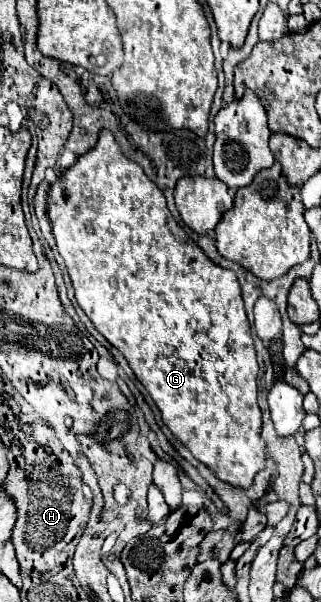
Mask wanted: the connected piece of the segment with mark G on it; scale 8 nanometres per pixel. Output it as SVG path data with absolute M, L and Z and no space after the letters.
M103 129L99 135L97 145L87 153L81 155L73 167L69 167L49 189L49 205L47 205L47 215L51 219L53 231L55 231L55 241L57 249L65 261L67 273L71 277L71 283L75 287L75 299L79 307L85 311L85 315L93 321L95 329L113 345L117 347L123 357L127 359L129 367L133 369L135 377L143 383L143 387L149 391L153 397L155 405L161 411L163 423L169 427L169 431L197 457L203 465L207 465L221 481L249 489L253 483L253 477L265 469L265 445L261 441L261 409L257 405L257 357L255 357L255 347L251 339L251 327L247 321L247 313L243 307L241 299L241 287L233 271L223 269L215 265L199 247L197 243L177 225L173 215L169 213L165 205L165 197L161 195L159 187L147 179L143 169L127 159L119 145L113 139L113 133L109 129Z

